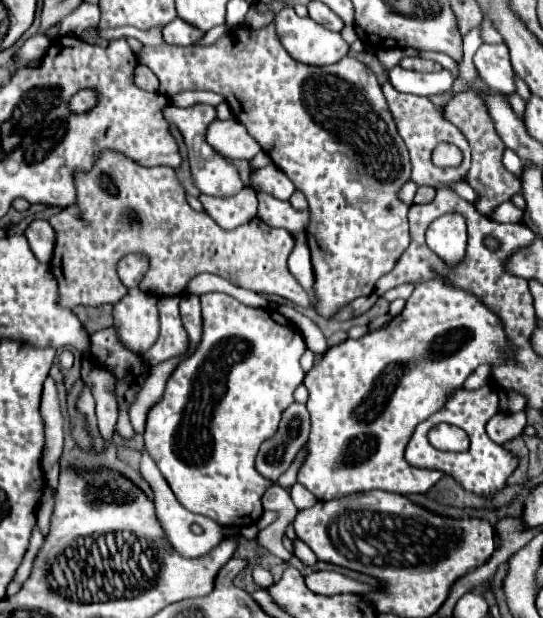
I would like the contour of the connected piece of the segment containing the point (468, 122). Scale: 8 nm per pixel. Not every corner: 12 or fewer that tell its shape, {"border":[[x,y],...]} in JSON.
{"border":[[458,93],[442,115],[472,149],[466,183],[490,215],[520,193],[484,99]]}

